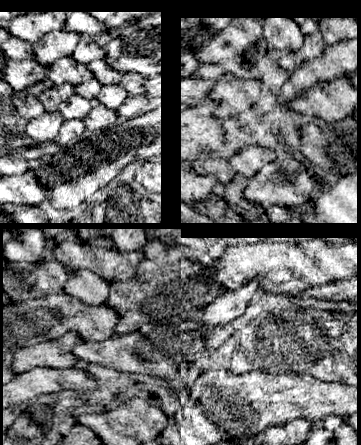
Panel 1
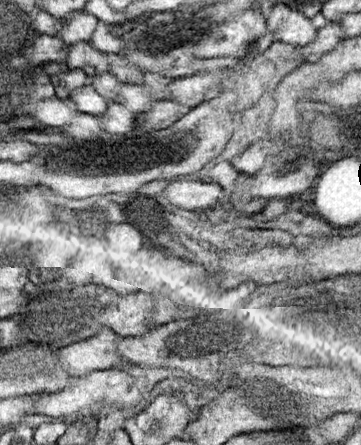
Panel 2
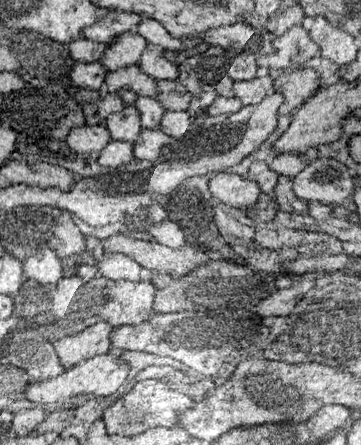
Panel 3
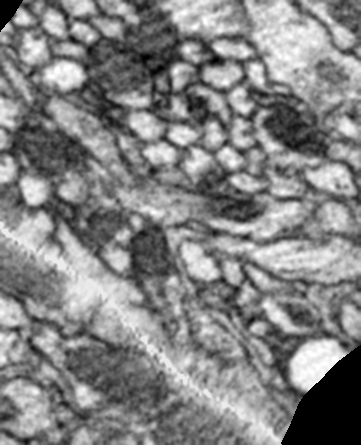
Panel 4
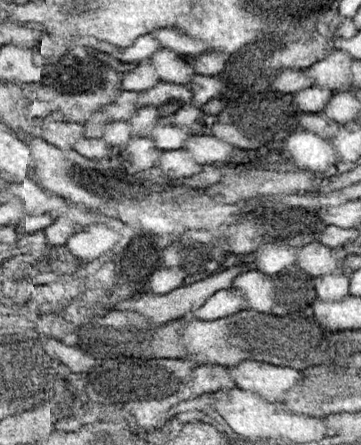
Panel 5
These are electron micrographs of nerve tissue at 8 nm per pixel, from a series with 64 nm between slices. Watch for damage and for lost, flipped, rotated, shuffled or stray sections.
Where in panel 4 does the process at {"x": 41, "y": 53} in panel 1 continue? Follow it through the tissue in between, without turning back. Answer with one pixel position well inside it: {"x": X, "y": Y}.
{"x": 222, "y": 77}

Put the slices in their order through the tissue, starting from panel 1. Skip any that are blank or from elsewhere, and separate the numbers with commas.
1, 2, 3, 5, 4

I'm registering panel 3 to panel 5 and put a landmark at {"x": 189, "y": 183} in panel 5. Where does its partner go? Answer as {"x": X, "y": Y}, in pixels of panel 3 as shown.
{"x": 112, "y": 177}

